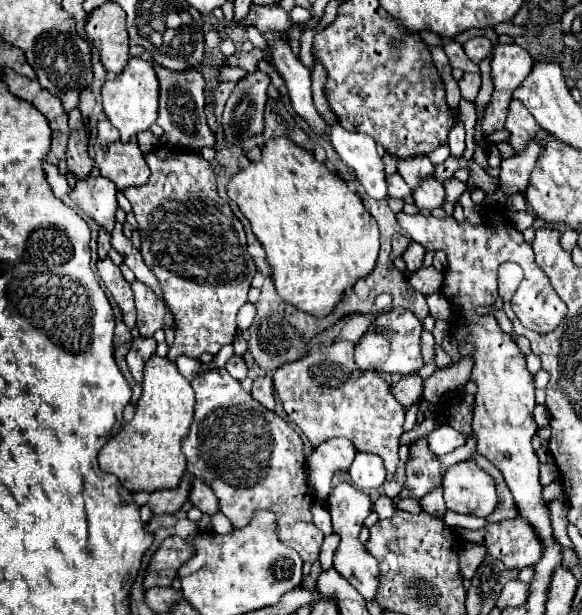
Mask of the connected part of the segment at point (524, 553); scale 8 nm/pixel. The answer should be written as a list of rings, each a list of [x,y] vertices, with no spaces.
[[[522,516],[512,518],[512,520],[504,520],[504,522],[494,522],[484,526],[482,530],[466,530],[466,528],[454,528],[456,534],[460,536],[460,540],[464,542],[474,542],[480,544],[488,550],[488,554],[492,554],[494,558],[498,558],[502,564],[506,564],[508,568],[524,568],[524,566],[534,566],[540,556],[542,556],[542,540],[538,538],[538,532],[534,530],[534,526],[530,526],[528,520],[524,520]]]

